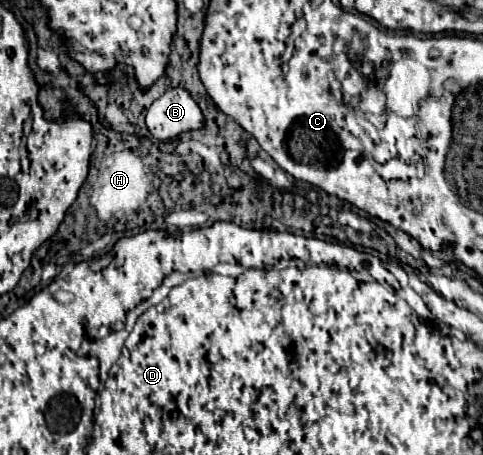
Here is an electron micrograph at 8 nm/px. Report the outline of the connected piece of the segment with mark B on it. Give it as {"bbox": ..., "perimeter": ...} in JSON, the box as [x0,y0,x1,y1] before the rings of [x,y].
{"bbox":[145,89,203,141],"perimeter":[[[167,89],[147,111],[145,123],[149,133],[159,141],[173,141],[181,133],[203,127],[203,113],[189,91]]]}

